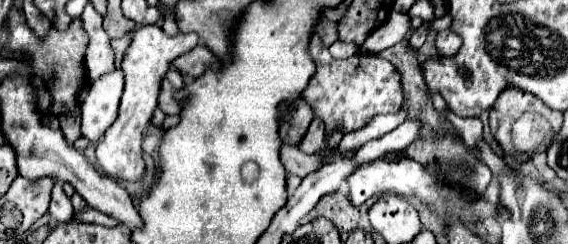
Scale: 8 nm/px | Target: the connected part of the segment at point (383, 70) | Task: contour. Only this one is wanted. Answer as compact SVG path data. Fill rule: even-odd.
M316 33L310 35L308 53L316 63L316 73L302 91L302 99L312 107L314 117L324 119L326 135L332 135L338 127L342 127L342 133L360 129L374 115L396 113L400 109L404 95L402 77L390 61L372 53L356 53L348 59L334 59Z

